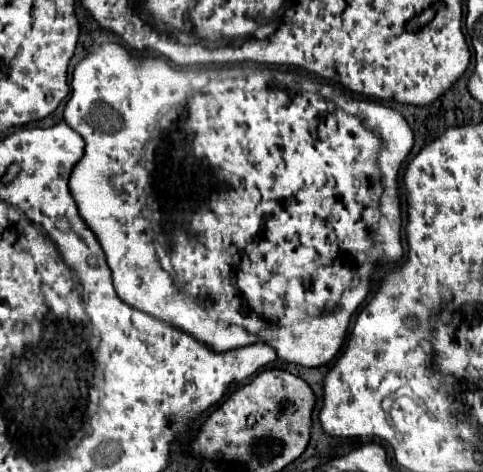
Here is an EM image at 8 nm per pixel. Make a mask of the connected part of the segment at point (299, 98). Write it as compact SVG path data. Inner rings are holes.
M117 42L104 43L100 48L96 48L90 56L86 56L74 70L72 94L70 94L70 100L64 108L66 124L70 128L74 128L86 142L82 160L72 168L70 192L76 198L76 204L80 208L80 216L86 220L86 224L92 228L92 232L96 234L98 242L104 248L104 254L106 254L108 266L112 270L114 288L116 288L118 296L126 304L130 304L132 308L148 312L148 314L152 314L152 316L156 316L164 322L174 324L176 328L180 328L184 332L190 332L192 336L206 342L210 348L214 348L218 352L232 350L232 348L238 348L238 346L246 346L246 344L252 344L252 342L260 342L262 336L258 332L260 332L260 328L264 328L268 324L272 324L272 328L280 328L280 326L288 326L296 320L296 324L304 324L304 326L288 326L286 330L268 332L266 342L272 344L278 352L278 358L282 358L286 362L296 362L296 364L308 366L308 368L328 364L338 354L342 340L344 340L344 334L346 334L346 328L348 328L348 322L350 322L350 316L352 316L348 310L344 310L340 306L340 296L350 286L354 274L356 276L362 274L360 268L356 268L356 264L362 264L366 260L366 250L372 246L372 232L376 230L376 248L372 248L372 252L368 252L368 260L382 262L386 258L386 262L396 262L396 260L402 258L400 208L396 208L396 194L386 188L386 182L392 182L392 186L396 186L400 166L402 166L404 158L408 156L408 152L414 144L414 134L412 134L410 126L406 124L406 120L402 118L400 112L384 108L378 102L368 102L368 100L362 102L362 100L350 98L350 108L358 108L358 110L354 110L356 114L352 116L352 112L340 112L340 108L332 108L332 104L328 104L328 96L332 96L330 84L320 84L320 82L314 82L314 80L304 78L304 76L302 78L294 76L292 82L286 83L282 80L282 74L276 72L276 70L270 70L269 65L259 64L258 67L258 64L248 61L223 66L198 65L196 71L178 70L172 68L165 59L134 54ZM160 192L166 192L166 196L172 196L172 200L180 200L180 212L162 212L158 201ZM163 226L166 230L170 230L170 234L172 234L172 236L168 234L168 249L167 237L162 240L162 244L153 243L157 240L157 234L161 234L162 237L165 235ZM170 242L172 242L172 268L178 274L180 290L174 286L172 276L168 276L168 272L161 266L166 265L167 260L171 260Z

